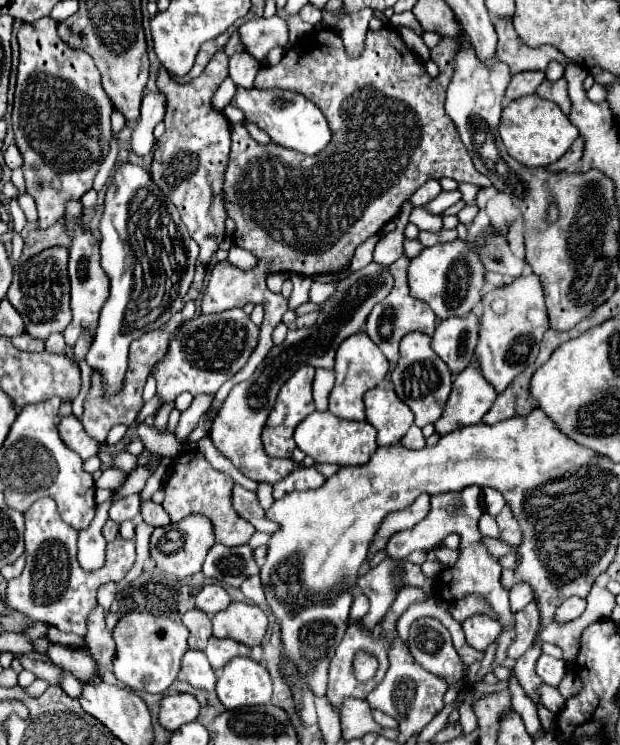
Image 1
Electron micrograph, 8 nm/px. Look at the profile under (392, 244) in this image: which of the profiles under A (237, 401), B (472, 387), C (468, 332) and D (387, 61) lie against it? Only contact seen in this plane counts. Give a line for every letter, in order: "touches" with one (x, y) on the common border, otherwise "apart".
A: touches (380, 264)
B: apart
C: apart
D: touches (400, 208)

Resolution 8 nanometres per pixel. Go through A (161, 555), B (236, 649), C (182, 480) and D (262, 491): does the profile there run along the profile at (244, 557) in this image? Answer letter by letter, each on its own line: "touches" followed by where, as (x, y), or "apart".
A: touches (205, 559)
B: apart
C: touches (230, 546)
D: apart

